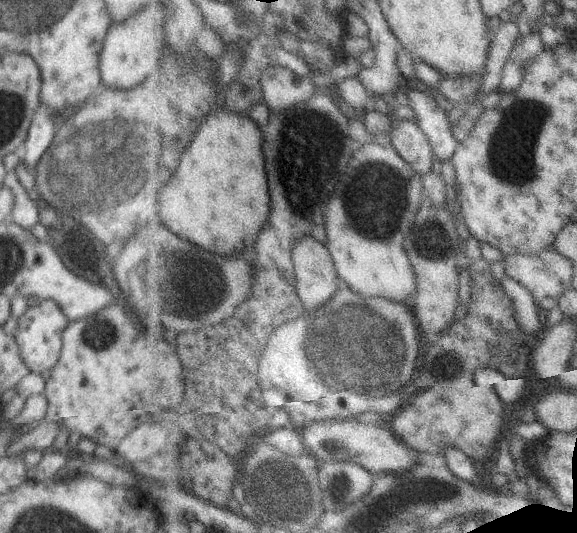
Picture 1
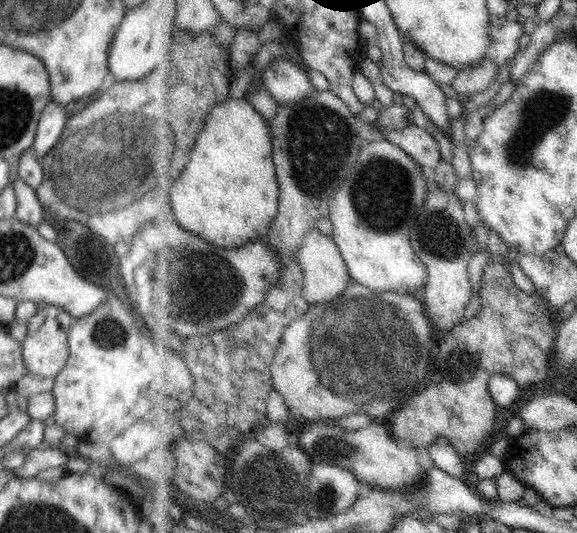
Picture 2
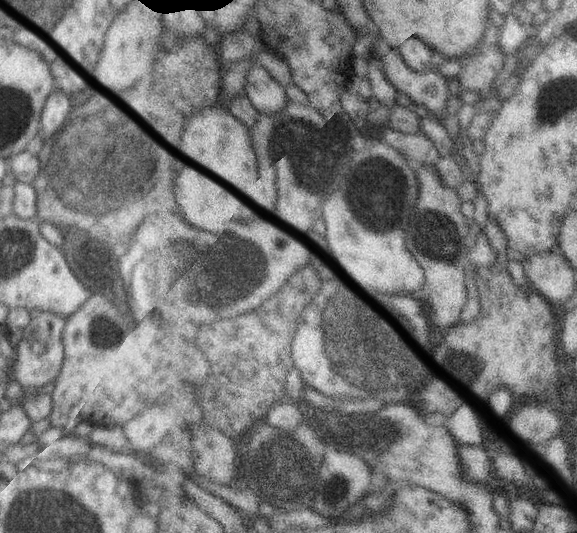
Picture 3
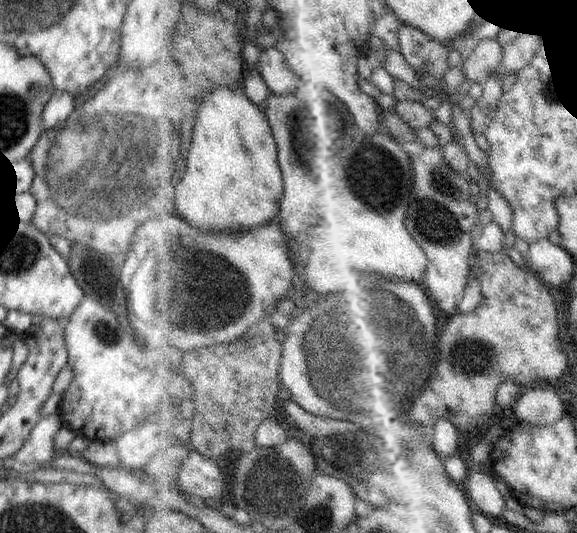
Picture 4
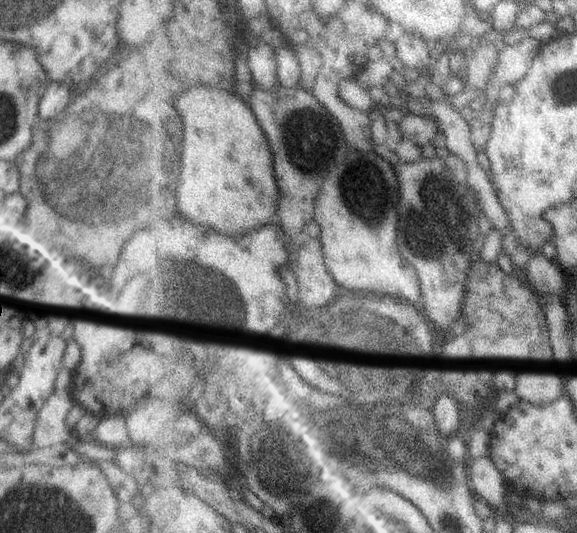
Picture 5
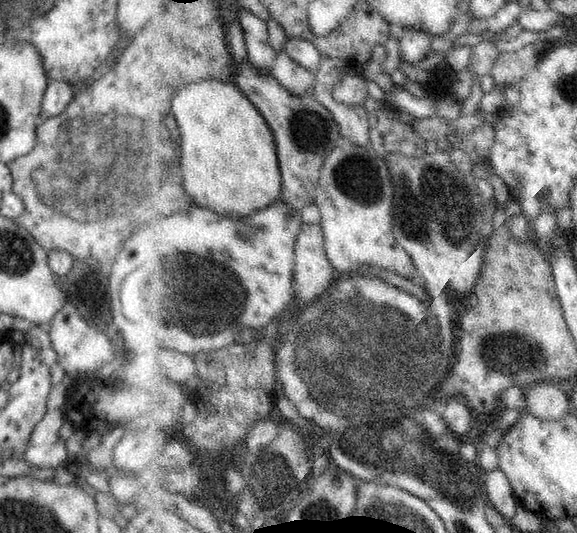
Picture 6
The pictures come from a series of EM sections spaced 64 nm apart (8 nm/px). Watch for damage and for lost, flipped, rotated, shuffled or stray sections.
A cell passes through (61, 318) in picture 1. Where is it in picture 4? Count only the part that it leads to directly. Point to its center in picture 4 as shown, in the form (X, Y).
(47, 353)

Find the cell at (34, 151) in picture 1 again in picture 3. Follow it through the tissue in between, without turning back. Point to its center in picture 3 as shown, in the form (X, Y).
(57, 109)

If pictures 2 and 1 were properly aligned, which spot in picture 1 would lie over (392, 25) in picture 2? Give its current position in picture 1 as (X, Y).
(383, 25)

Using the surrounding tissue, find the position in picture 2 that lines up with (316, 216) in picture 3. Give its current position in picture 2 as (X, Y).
(320, 210)

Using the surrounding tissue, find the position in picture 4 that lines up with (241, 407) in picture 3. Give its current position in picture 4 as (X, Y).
(227, 429)

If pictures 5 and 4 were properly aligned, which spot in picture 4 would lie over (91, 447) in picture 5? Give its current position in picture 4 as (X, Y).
(86, 465)

